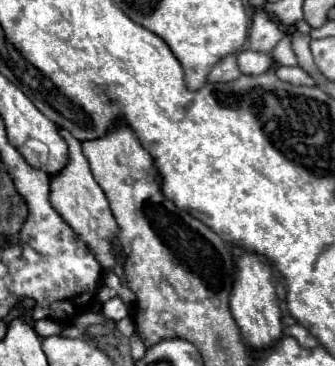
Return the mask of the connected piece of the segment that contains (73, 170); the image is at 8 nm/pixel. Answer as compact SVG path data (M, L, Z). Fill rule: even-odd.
M57 128L61 138L67 142L69 148L69 162L63 170L59 170L57 174L51 174L51 206L61 214L61 218L75 230L75 234L93 250L97 262L103 266L105 272L109 272L115 264L115 256L111 252L111 242L115 238L117 232L117 222L107 206L107 198L103 194L103 190L99 188L99 184L95 182L91 170L89 170L89 162L81 152L81 142L77 138L71 136L69 130Z

